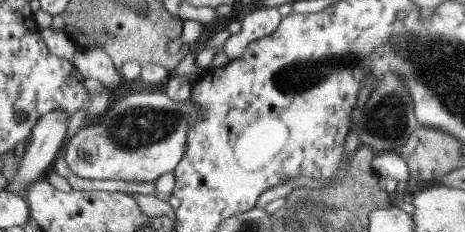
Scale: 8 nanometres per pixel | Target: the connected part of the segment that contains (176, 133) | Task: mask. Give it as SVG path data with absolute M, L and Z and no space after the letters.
M127 93L123 99L115 101L95 123L83 125L73 139L67 143L65 163L69 171L79 179L89 181L125 181L125 183L155 183L159 175L173 173L179 161L187 155L187 131L195 121L205 119L205 109L201 109L193 99L175 103L163 93Z

